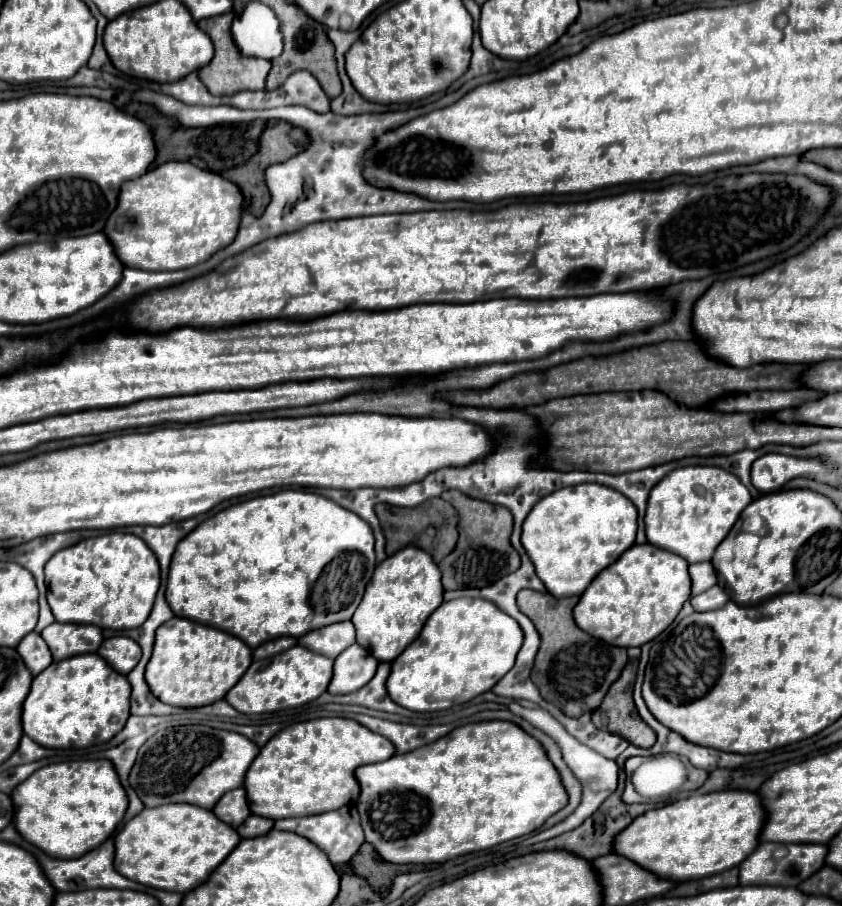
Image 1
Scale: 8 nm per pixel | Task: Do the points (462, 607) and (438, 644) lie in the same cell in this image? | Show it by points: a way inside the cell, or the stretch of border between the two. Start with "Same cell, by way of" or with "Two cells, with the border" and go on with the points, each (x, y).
Same cell, by way of (452, 617), (441, 646)

